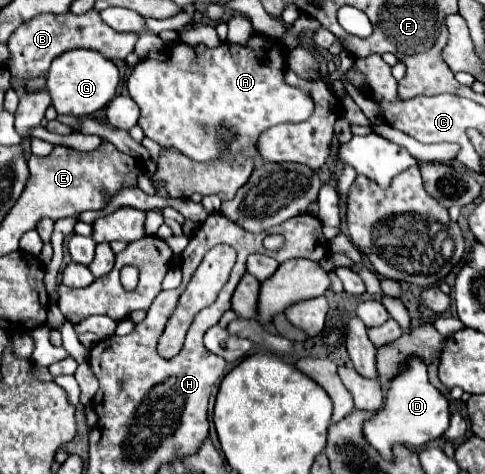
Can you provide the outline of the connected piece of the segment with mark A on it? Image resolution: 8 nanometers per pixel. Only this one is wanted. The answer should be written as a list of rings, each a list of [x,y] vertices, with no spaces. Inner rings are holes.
[[[266,39],[260,43],[260,47],[258,43],[252,43],[248,47],[222,43],[216,49],[208,49],[204,45],[192,47],[186,43],[174,43],[170,47],[168,61],[162,63],[154,59],[142,59],[128,77],[130,97],[140,107],[138,125],[142,127],[146,137],[154,139],[162,147],[176,147],[194,161],[212,161],[220,155],[222,147],[230,147],[232,153],[252,157],[258,165],[262,161],[256,149],[256,139],[264,129],[278,123],[304,121],[314,111],[314,103],[308,93],[284,83],[286,57],[282,59],[282,55],[284,55],[282,45],[276,45],[276,41],[266,43]],[[218,125],[224,127],[226,131],[234,131],[236,135],[228,143],[220,141],[220,135],[216,131]]]

